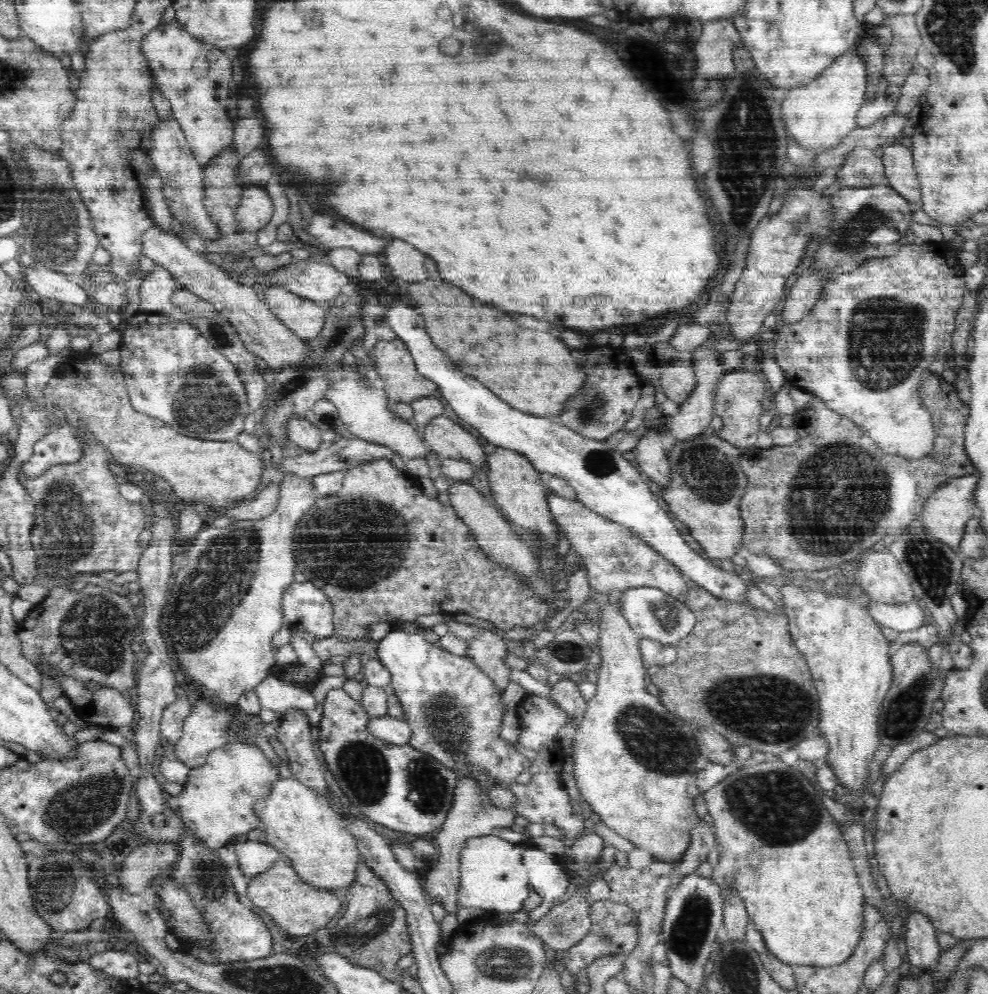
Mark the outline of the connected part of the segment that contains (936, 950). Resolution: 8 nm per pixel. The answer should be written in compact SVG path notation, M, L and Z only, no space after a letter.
M909 911L906 919L905 942L910 965L928 969L938 962L943 950L940 948L936 935L936 927L922 913Z

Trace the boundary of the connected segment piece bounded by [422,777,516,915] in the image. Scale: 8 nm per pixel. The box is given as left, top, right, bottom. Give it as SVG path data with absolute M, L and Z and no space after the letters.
M459 777L456 788L454 789L453 805L449 813L439 828L437 834L437 849L439 852L438 864L430 869L429 873L423 877L423 886L428 902L433 904L441 902L446 912L456 915L458 908L458 887L461 879L461 866L459 864L459 852L462 850L463 843L468 838L488 836L494 828L506 828L514 824L516 815L511 810L500 809L495 805L483 806L477 796L477 786L471 778Z

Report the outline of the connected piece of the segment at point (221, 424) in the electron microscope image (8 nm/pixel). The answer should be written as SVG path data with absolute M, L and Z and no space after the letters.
M138 312L124 321L121 327L122 342L119 346L119 363L128 396L134 410L157 418L182 435L210 441L236 440L244 431L244 420L254 413L250 408L247 392L234 365L187 321L166 315Z

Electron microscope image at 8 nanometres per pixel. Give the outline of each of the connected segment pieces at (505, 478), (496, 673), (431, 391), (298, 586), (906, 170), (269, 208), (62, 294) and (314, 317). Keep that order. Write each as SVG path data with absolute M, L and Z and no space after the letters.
M496 447L493 454L487 455L487 462L490 470L488 487L492 491L495 506L500 508L500 513L515 529L520 526L538 530L546 542L555 544L559 534L547 505L550 491L540 482L542 472L534 468L533 462L526 455L510 450L509 447Z
M482 629L467 644L466 658L472 658L485 674L488 674L501 690L506 690L509 684L508 675L510 667L502 661L504 656L514 652L511 642L501 635Z
M400 338L378 340L370 356L389 400L410 403L421 396L439 395L437 383L417 371L409 347Z
M309 580L290 585L282 600L283 620L292 630L309 632L316 639L334 635L333 605L323 591Z
M898 140L884 147L881 159L889 186L892 186L898 194L904 195L910 202L921 202L921 188L913 165L913 151Z
M263 183L252 184L242 193L241 204L236 210L236 219L244 225L246 232L258 232L270 222L273 210L274 205Z
M43 267L24 269L24 282L43 298L54 298L61 303L87 306L91 304L89 291L82 289L75 278Z
M284 285L264 289L264 301L274 316L304 342L316 338L326 320L327 305L302 298Z

